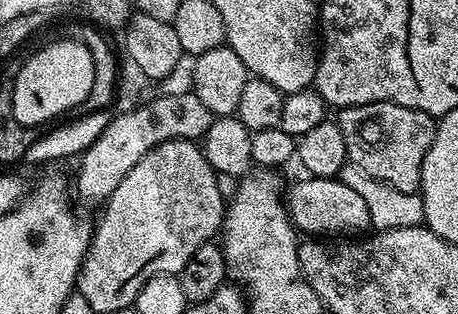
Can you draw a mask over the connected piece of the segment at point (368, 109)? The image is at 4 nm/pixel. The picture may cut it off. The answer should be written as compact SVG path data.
M380 101L347 107L336 114L335 120L339 131L343 131L343 143L347 143L347 155L352 164L399 191L420 190L423 159L437 130L434 118L399 103Z

